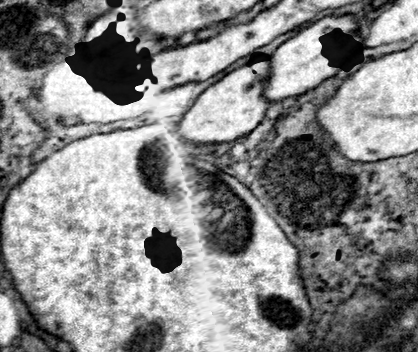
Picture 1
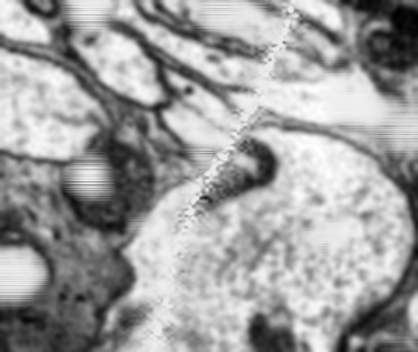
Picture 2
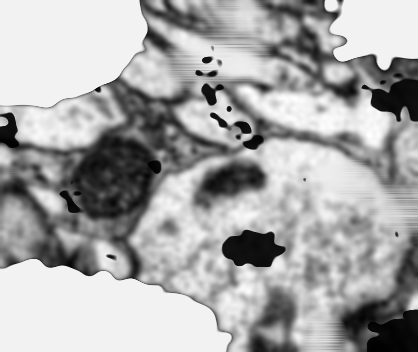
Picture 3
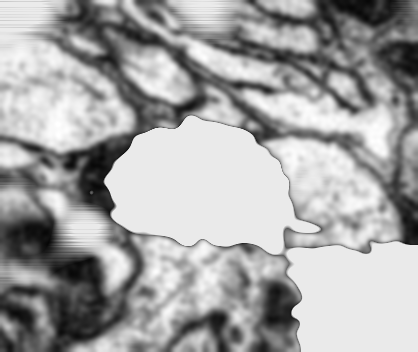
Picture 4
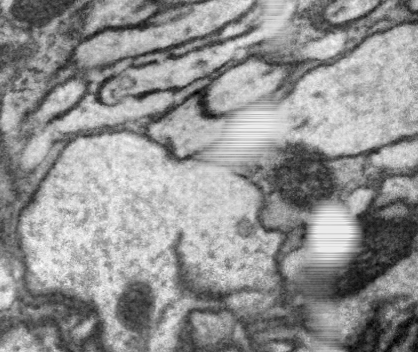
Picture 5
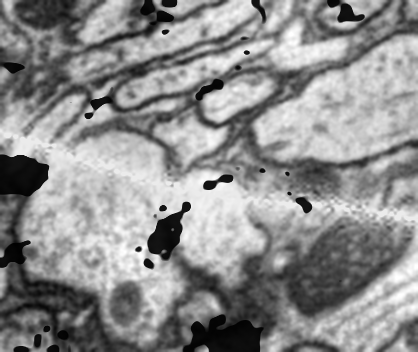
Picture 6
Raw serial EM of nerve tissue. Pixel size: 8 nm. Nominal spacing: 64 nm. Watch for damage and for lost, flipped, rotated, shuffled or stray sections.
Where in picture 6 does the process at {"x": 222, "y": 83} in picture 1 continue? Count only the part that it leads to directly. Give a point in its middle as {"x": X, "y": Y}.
{"x": 187, "y": 139}

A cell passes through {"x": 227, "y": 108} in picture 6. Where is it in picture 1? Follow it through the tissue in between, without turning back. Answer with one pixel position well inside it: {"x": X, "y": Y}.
{"x": 306, "y": 58}

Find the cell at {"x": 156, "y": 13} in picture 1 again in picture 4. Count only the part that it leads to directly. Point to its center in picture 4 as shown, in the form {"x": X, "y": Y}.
{"x": 238, "y": 18}

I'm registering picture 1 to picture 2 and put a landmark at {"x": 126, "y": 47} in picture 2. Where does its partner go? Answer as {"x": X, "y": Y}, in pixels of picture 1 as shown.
{"x": 290, "y": 47}

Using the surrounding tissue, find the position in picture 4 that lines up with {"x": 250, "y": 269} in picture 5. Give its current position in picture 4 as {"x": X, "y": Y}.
{"x": 167, "y": 269}

